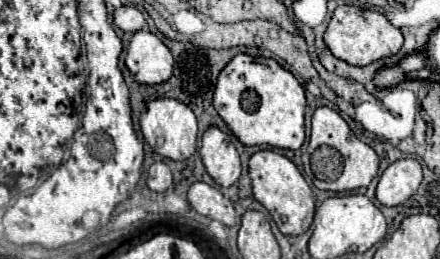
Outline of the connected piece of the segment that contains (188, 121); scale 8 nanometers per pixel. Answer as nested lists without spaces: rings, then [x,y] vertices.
[[[154,99],[146,105],[146,111],[140,115],[140,129],[146,139],[146,143],[162,157],[172,161],[186,161],[196,151],[196,139],[198,139],[198,125],[196,115],[192,109],[176,99]]]

